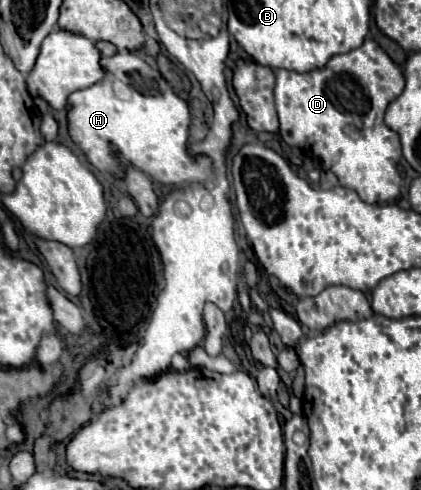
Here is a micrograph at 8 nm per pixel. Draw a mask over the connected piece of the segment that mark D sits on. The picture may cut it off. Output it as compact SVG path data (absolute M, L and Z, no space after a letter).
M373 38L347 54L333 56L321 70L307 74L277 70L275 78L279 134L289 146L313 152L325 170L337 174L341 186L357 190L369 204L389 204L401 196L403 178L397 168L379 166L379 162L397 164L401 160L399 136L385 124L381 110L369 106L387 106L402 93L405 80L401 69Z

